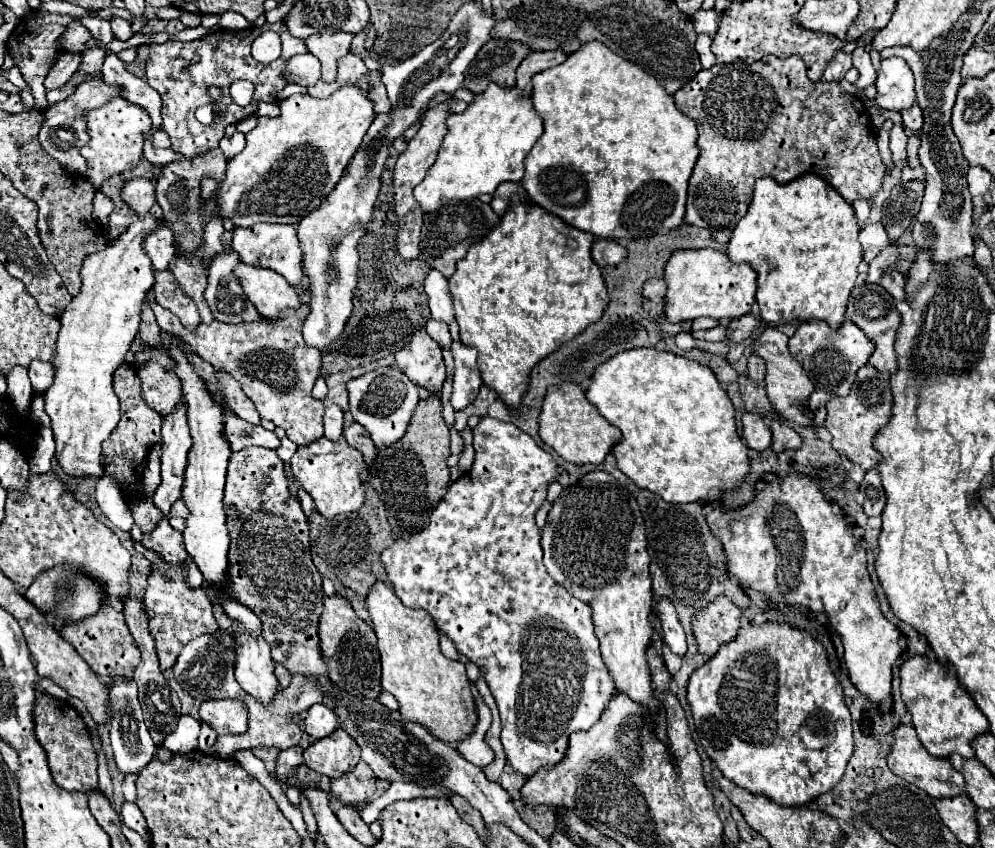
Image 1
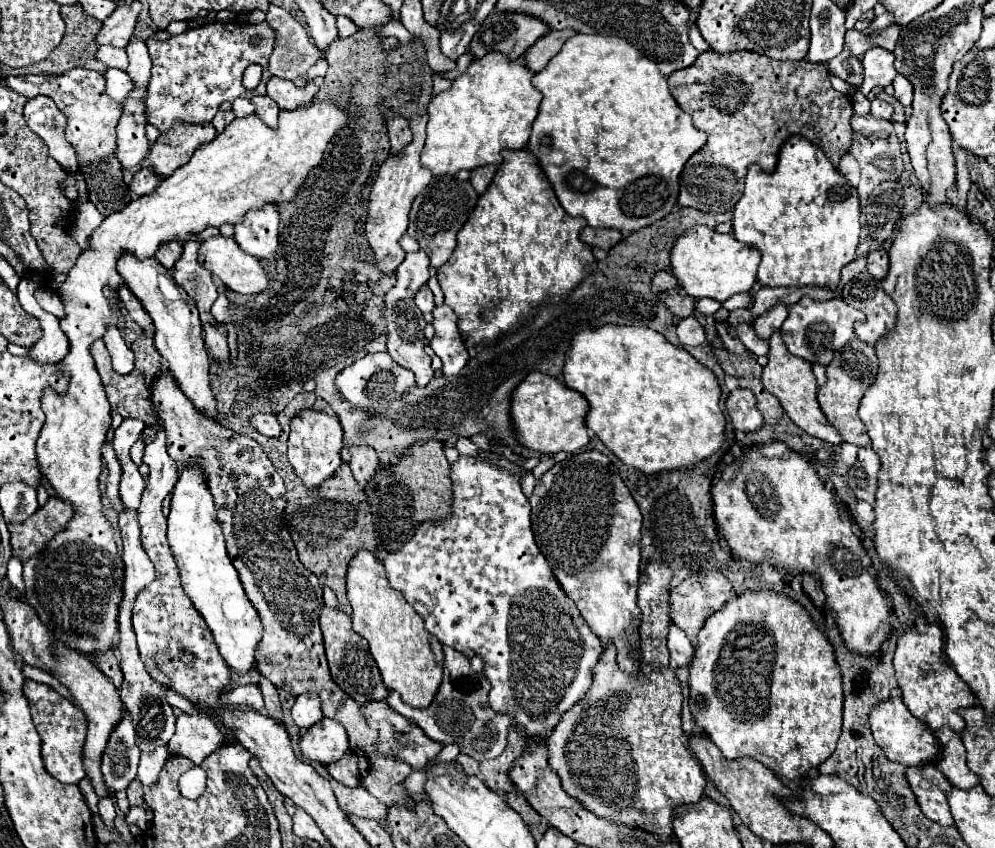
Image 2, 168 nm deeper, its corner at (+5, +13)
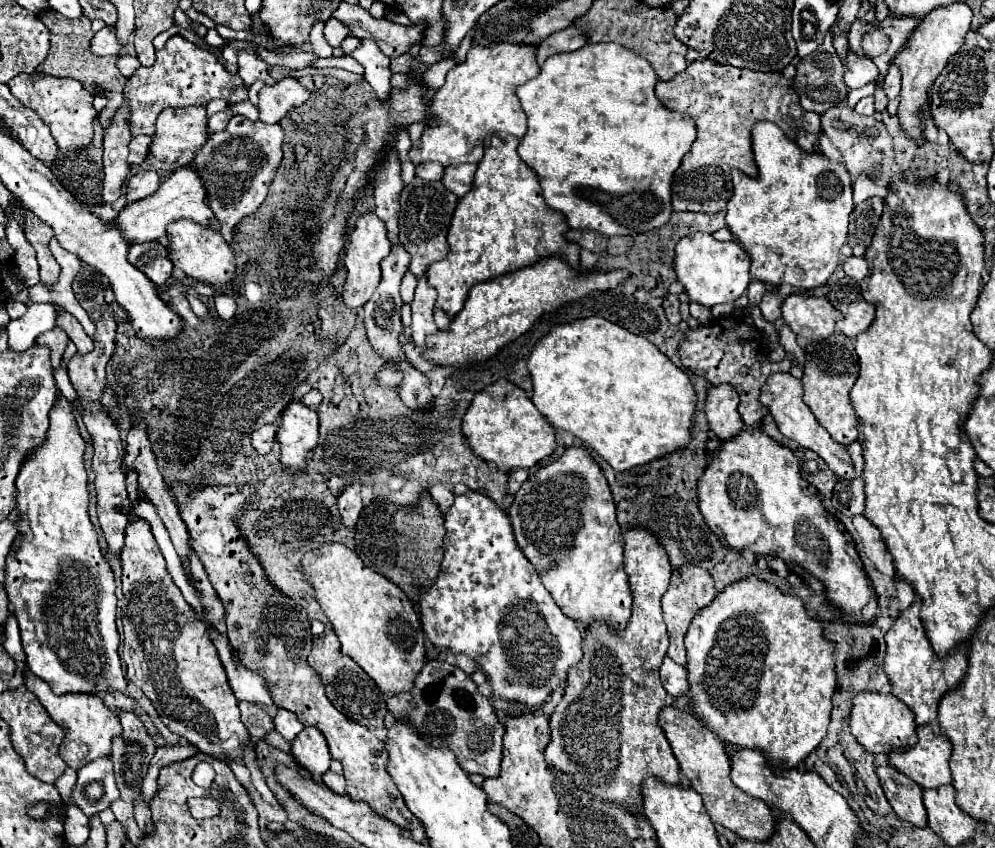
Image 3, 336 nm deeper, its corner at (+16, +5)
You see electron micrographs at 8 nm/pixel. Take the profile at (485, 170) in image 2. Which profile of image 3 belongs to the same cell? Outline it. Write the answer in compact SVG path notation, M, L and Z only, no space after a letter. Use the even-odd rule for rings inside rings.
M460 164L460 166L448 166L446 174L442 178L442 184L454 192L456 196L464 196L472 182L474 182L474 174L476 174L476 164Z

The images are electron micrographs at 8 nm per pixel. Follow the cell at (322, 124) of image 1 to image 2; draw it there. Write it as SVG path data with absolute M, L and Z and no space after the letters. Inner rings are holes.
M335 102L307 104L291 112L283 110L279 114L279 128L275 130L263 126L263 122L259 122L259 118L255 118L253 114L247 118L235 118L227 126L227 130L217 134L213 142L197 148L197 152L191 156L191 160L185 166L177 168L171 176L163 178L151 194L139 196L137 200L129 202L123 210L109 214L93 232L91 250L81 252L75 266L69 270L67 280L61 286L61 300L67 312L67 318L61 320L61 326L69 338L71 350L67 358L61 360L59 366L63 372L71 374L71 380L65 396L59 396L53 390L45 390L41 408L47 418L35 442L35 454L37 454L41 476L53 486L57 498L73 506L75 514L67 522L67 526L61 532L57 532L37 556L23 562L25 598L29 606L37 612L39 620L53 632L53 638L65 644L69 650L75 650L85 656L97 656L99 652L107 652L111 648L117 648L119 644L117 614L119 614L119 602L123 600L121 588L123 588L125 564L117 554L113 528L109 520L103 516L101 490L99 490L99 474L103 464L101 444L107 436L107 426L111 422L111 414L109 414L111 408L107 404L101 378L95 370L95 362L91 360L91 352L89 352L91 342L103 338L109 322L113 322L117 328L125 324L121 316L119 296L117 296L117 288L119 284L123 284L123 280L119 278L119 274L115 274L115 258L119 258L119 250L131 250L131 254L139 254L139 258L151 258L157 252L159 244L163 244L165 240L179 240L181 244L185 244L191 236L197 236L207 226L219 228L223 224L237 224L243 222L243 216L253 208L263 208L265 204L281 204L295 198L295 190L299 190L299 184L303 184L303 178L309 174L309 170L323 160L323 154L327 150L327 144L335 136L335 130L343 128L345 122L349 122L349 114L343 108L339 108ZM105 286L113 292L111 300L103 296Z

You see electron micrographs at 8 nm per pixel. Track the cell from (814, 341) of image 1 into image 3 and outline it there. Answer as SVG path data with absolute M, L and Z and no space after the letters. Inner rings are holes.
M792 292L782 304L782 318L798 336L798 344L806 348L836 332L840 312L826 298L802 298L798 292Z

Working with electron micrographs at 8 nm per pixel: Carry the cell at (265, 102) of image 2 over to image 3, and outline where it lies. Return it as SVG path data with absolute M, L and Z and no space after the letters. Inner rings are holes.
M232 116L228 126L218 134L210 134L202 150L196 154L192 166L196 166L196 170L204 178L204 184L208 188L210 208L214 210L222 226L222 236L228 244L232 244L234 230L240 224L240 220L254 214L258 206L264 202L268 194L268 186L274 180L276 168L282 160L282 148L280 148L282 138L284 138L284 130L280 124L266 124L262 120L252 122L244 116ZM250 134L274 134L274 158L270 156L266 158L258 150L250 150L250 146L256 148L258 144L256 138L250 138Z

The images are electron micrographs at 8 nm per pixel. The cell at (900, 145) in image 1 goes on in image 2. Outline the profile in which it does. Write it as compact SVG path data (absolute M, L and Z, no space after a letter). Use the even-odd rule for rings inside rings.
M871 100L871 114L875 114L875 116L881 116L881 118L891 118L891 114L893 114L893 106L889 104L889 102L883 102L883 100Z

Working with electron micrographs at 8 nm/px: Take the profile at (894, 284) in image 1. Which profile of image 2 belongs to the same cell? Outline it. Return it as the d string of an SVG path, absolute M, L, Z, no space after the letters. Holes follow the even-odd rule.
M875 250L875 252L869 252L867 256L867 270L871 276L883 280L887 276L887 270L889 270L889 258L887 258L887 252L885 250Z

